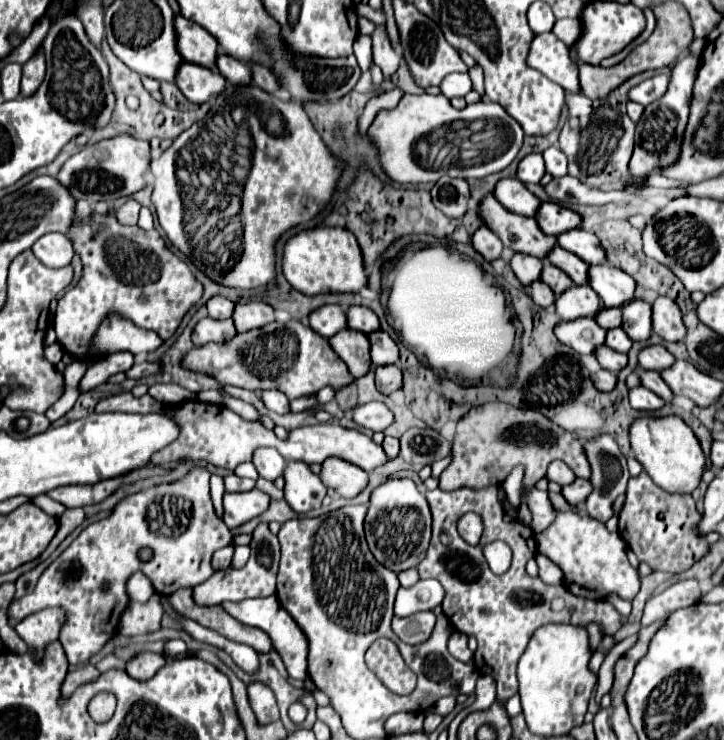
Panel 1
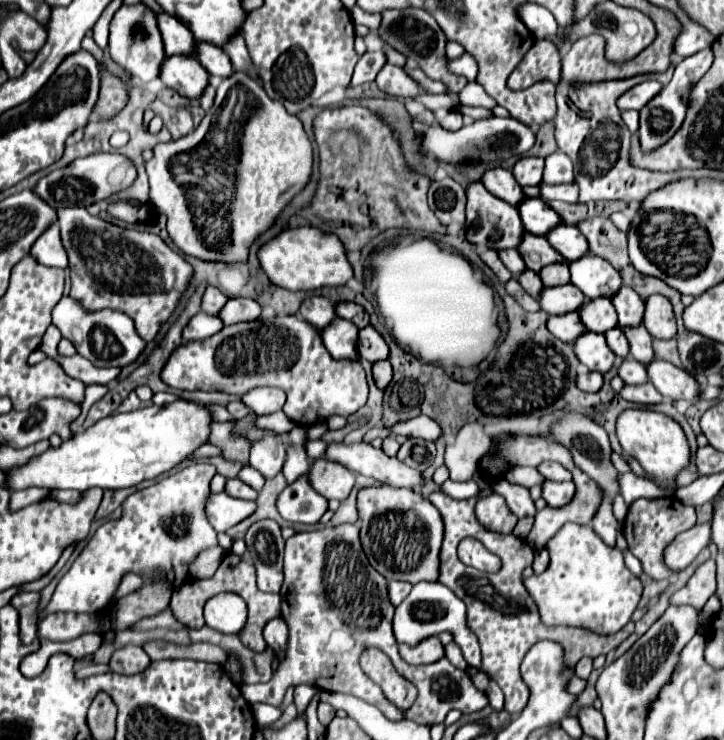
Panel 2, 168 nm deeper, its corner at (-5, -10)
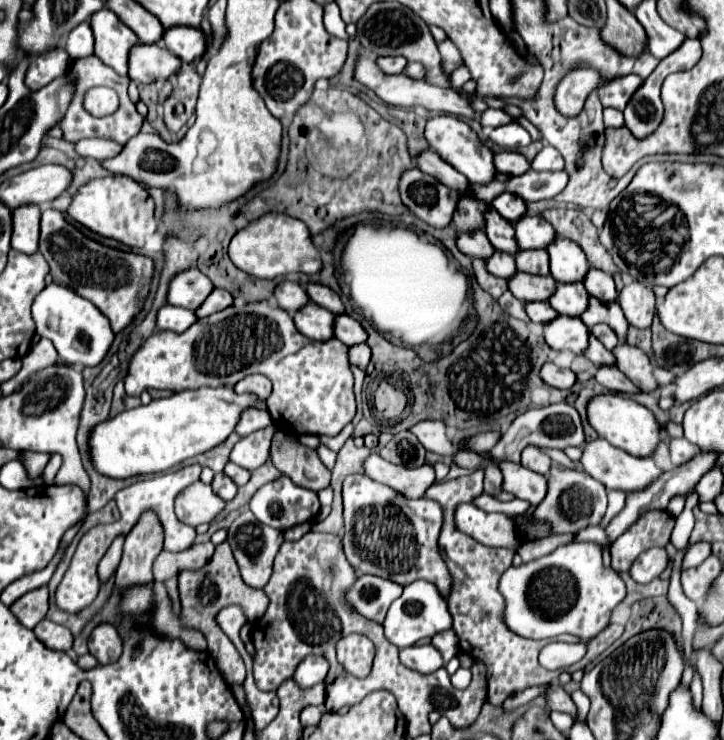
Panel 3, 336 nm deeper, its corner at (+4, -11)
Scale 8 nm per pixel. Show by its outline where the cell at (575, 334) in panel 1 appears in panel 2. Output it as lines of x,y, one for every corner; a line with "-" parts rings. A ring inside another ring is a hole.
576,312
550,316
546,326
556,338
560,338
562,342
570,342
570,344
576,340
576,336
584,334
584,326
580,326
580,316

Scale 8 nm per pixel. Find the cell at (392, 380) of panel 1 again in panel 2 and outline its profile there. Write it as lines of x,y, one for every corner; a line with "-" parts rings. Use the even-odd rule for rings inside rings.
378,360
372,364
372,374
374,374
374,382
380,390
384,390
390,380
392,380
392,366
388,360

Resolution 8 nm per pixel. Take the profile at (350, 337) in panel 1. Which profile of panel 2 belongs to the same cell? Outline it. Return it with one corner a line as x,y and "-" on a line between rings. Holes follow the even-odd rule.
336,316
324,330
320,330
320,336
334,358
356,358
356,332
358,328
352,322

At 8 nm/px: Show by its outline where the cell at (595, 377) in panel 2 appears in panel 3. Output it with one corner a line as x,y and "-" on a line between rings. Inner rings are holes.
547,363
541,369
541,379
557,389
569,389
575,385
577,375
571,369
559,369
555,363

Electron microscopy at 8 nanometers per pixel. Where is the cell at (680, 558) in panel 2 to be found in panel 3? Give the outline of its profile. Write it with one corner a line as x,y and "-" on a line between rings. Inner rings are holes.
653,547
643,555
639,555
629,573
637,583
649,583
657,579
667,569
667,565
669,565
669,555
665,547

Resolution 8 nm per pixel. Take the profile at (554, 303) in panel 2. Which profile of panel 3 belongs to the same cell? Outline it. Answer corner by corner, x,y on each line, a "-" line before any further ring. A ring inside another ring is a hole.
517,273
513,279
509,279
509,289
523,303
547,301
551,297
551,291
555,291
555,279
551,279
551,275
539,277

